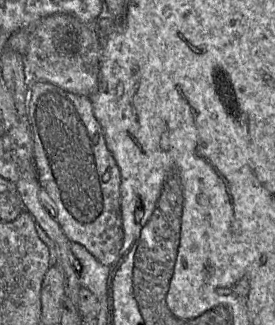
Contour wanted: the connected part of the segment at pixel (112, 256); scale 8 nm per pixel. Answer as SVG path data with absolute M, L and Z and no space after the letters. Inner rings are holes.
M38 81L29 87L28 121L39 182L56 209L70 242L83 245L100 263L113 266L120 258L123 227L119 167L106 146L90 97Z

